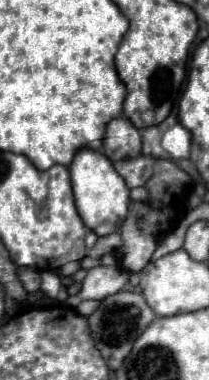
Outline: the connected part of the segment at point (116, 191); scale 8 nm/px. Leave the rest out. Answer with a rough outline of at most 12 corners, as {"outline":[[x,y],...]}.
{"outline":[[99,151],[69,169],[75,207],[97,237],[119,231],[131,197]]}

